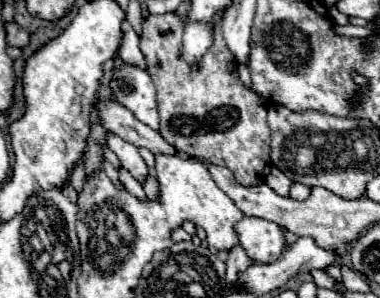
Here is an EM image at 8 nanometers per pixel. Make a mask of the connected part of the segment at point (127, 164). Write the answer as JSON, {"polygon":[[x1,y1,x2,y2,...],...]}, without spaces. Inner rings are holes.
{"polygon":[[110,133,108,135,108,147,118,155,124,169,128,169,140,183,146,183,148,167,146,167,144,159,140,157,140,153,138,153,138,149,134,145,130,145,124,139,118,139,118,135]]}

